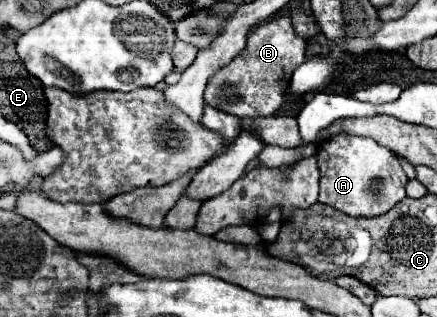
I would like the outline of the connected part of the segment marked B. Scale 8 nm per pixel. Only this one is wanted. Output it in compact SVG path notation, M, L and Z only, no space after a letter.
M289 16L267 20L249 34L247 48L209 78L205 102L239 118L275 114L283 104L283 94L289 86L291 74L305 60L305 46L307 42L295 34Z

